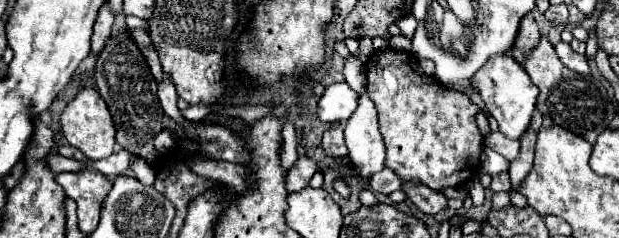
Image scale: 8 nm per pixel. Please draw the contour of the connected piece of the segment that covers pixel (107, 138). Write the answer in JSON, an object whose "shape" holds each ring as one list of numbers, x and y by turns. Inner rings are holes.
{"shape":[[83,88,77,94,77,98,73,98,73,102,67,104,63,114,59,116,59,122,61,122,61,132,63,132,65,140,71,146,75,146,77,150,81,150,89,160,103,160,103,158,113,154,113,150,115,150,115,126,113,126,107,104,97,94,97,90]]}

